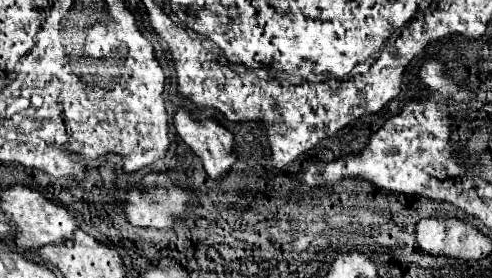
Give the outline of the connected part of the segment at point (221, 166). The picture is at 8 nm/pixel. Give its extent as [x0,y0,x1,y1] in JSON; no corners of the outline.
[175,109,237,181]

